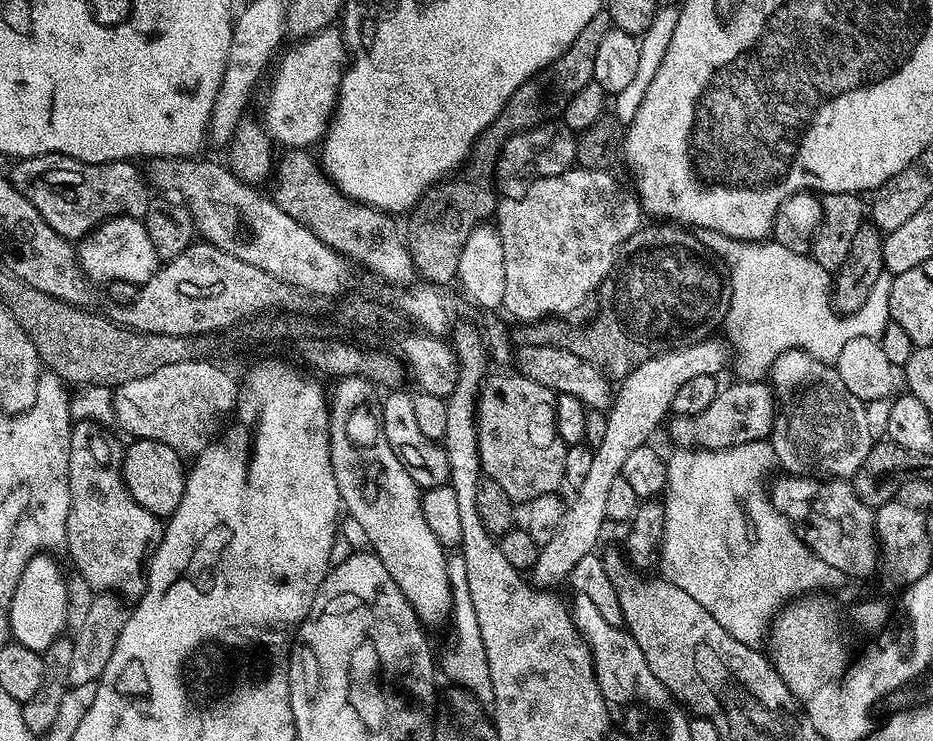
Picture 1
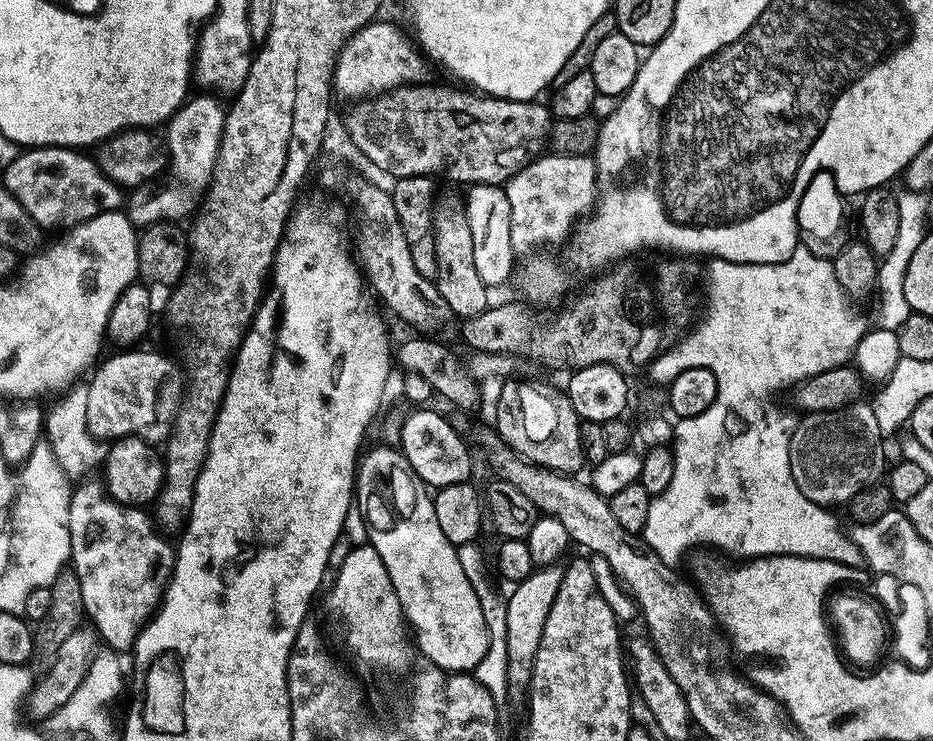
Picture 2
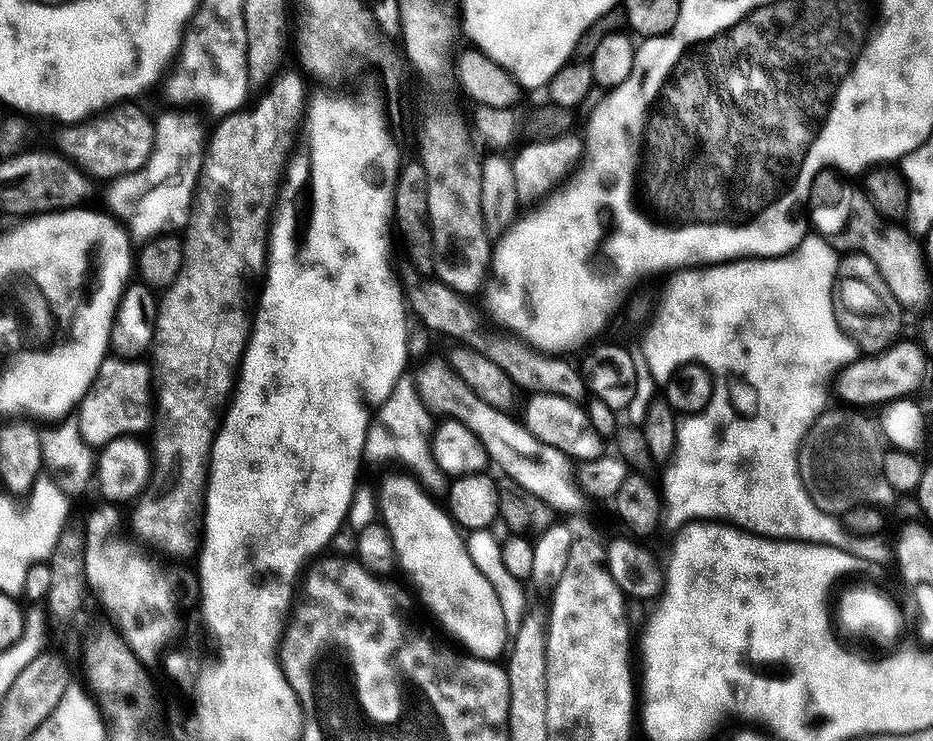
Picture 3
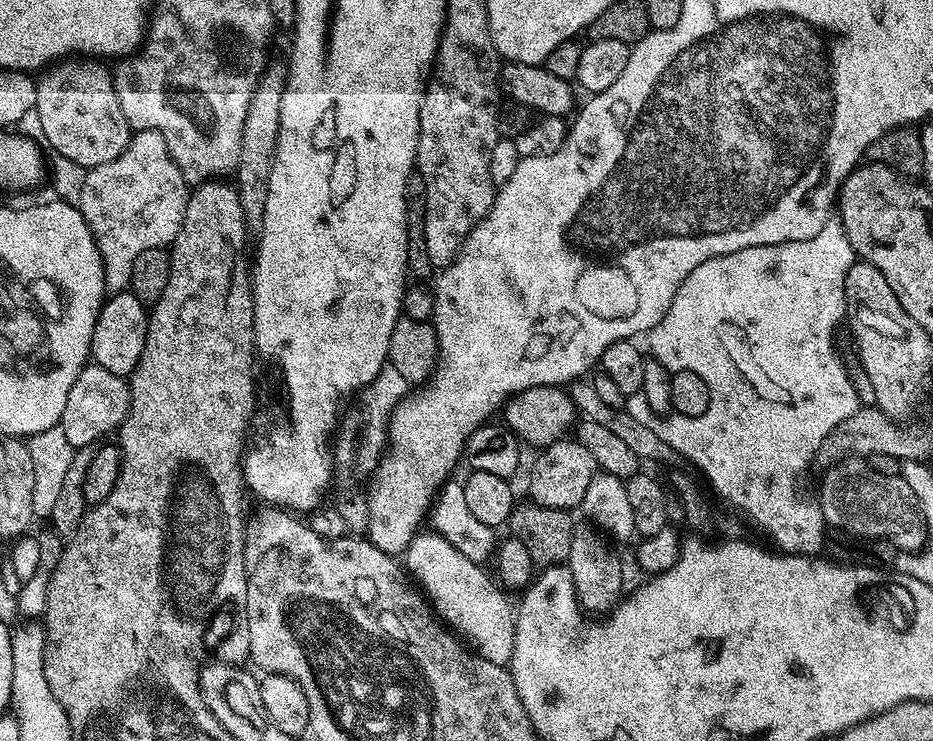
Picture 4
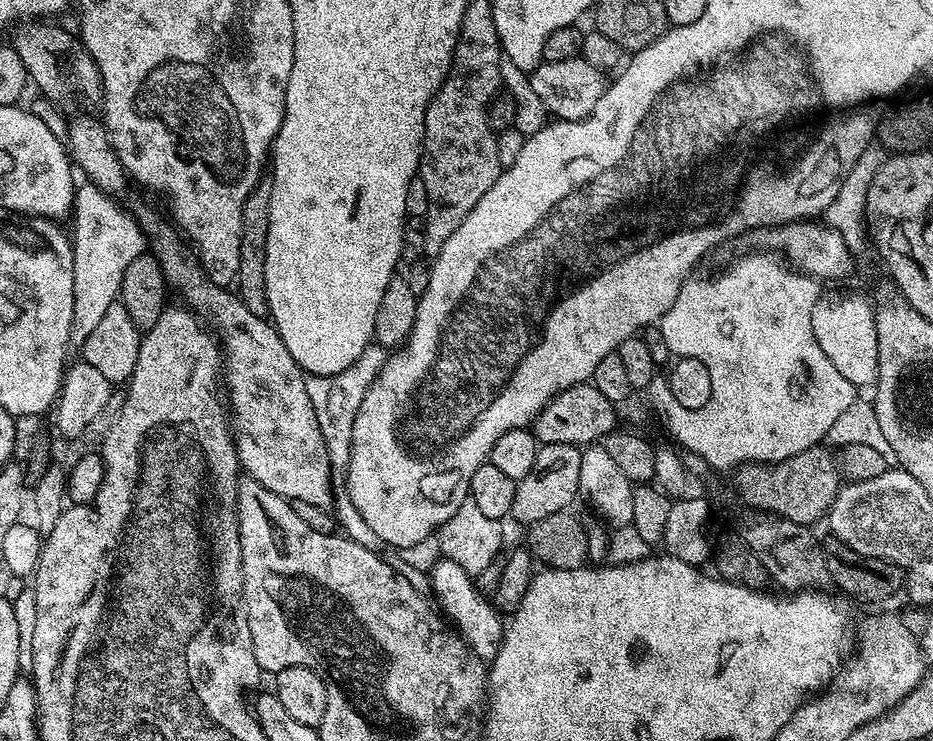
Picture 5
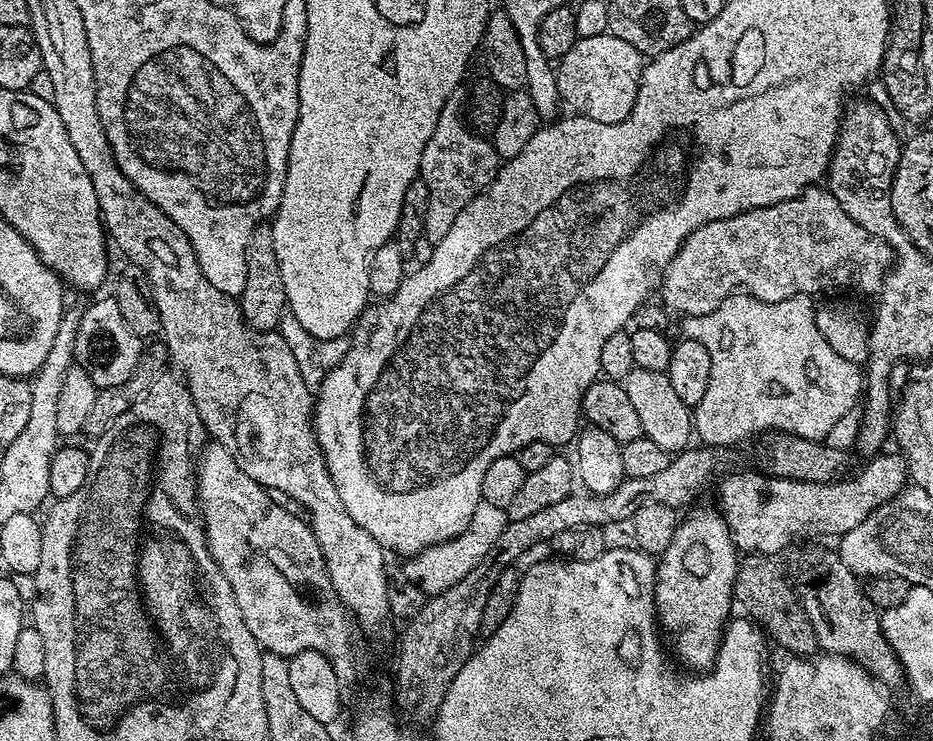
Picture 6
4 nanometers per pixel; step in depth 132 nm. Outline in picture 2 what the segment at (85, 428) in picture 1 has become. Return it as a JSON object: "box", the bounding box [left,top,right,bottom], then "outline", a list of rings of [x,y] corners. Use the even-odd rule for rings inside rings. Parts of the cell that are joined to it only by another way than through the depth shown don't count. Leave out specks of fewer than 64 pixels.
{"box":[70,479,176,654],"outline":[[[81,479],[70,498],[70,564],[82,586],[85,617],[111,651],[124,654],[160,607],[176,554],[156,533],[157,525],[143,507],[118,503],[99,479],[90,479]]]}

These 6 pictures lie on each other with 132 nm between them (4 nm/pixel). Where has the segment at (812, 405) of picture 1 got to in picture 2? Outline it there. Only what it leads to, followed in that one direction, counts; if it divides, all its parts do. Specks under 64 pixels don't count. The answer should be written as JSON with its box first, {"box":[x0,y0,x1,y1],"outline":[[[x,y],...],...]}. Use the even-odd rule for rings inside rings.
{"box":[788,402,884,506],"outline":[[[851,402],[832,412],[809,412],[801,415],[796,429],[791,429],[788,437],[788,457],[790,458],[790,474],[794,482],[798,482],[798,490],[815,504],[833,506],[832,504],[847,505],[848,501],[858,494],[858,490],[867,484],[875,484],[881,479],[884,468],[884,448],[880,445],[882,435],[878,423],[874,419],[870,403]]]}

